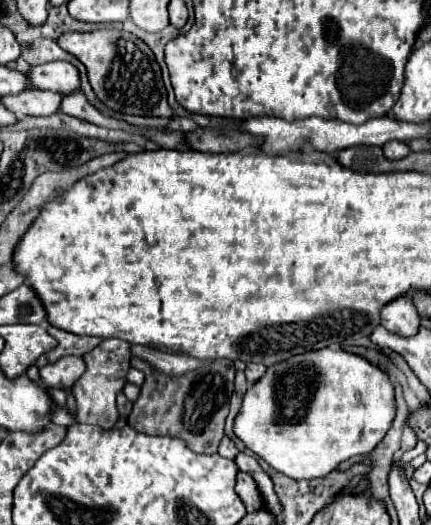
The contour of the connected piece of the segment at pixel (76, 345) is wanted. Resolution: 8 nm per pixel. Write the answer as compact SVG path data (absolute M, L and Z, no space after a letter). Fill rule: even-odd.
M48 328L48 334L54 336L58 340L58 346L46 354L42 354L42 358L38 358L36 366L42 368L46 364L52 364L56 360L60 360L62 356L84 356L86 352L90 352L94 346L98 346L102 342L102 338L92 338L92 336L76 336L70 332L62 332L58 328Z

